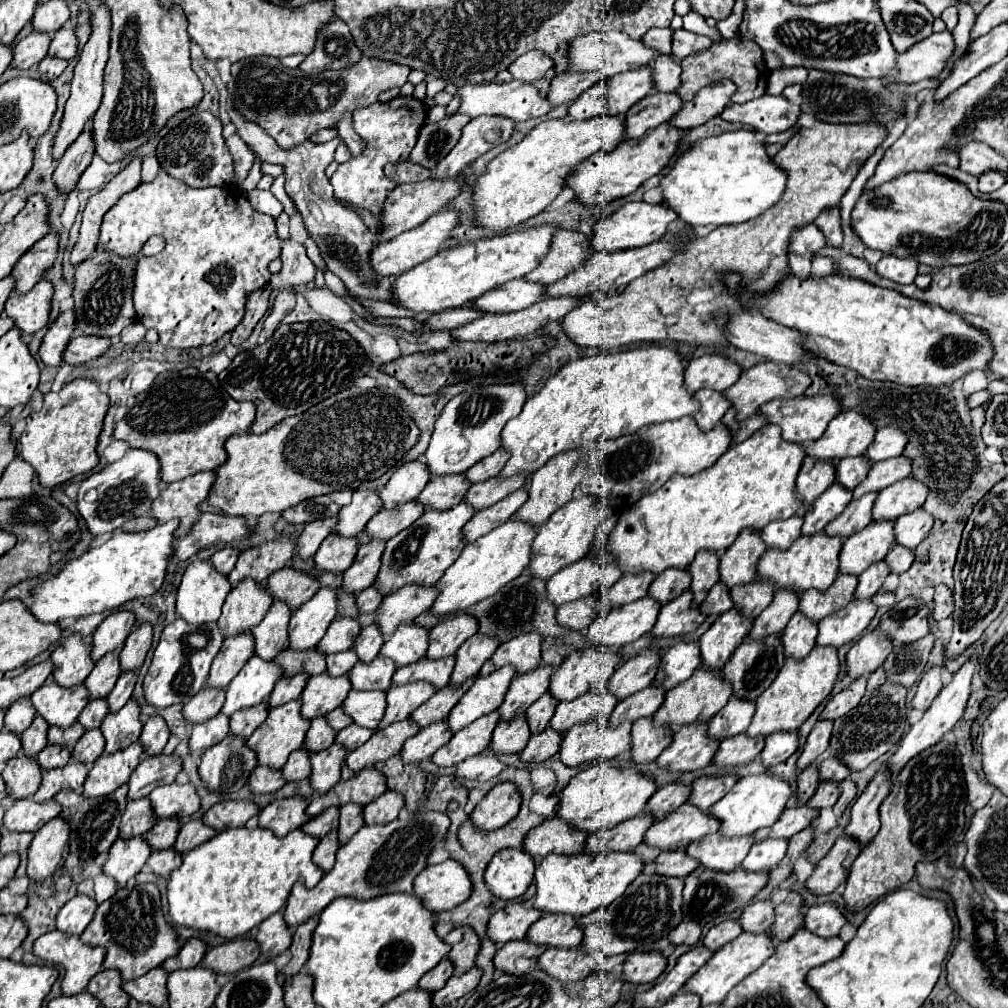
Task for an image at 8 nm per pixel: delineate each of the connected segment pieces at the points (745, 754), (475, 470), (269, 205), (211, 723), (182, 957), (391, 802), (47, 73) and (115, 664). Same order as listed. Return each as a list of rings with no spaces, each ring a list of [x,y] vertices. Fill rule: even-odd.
[[[743,734],[721,740],[721,746],[715,754],[715,764],[721,768],[733,768],[751,762],[765,746],[765,738],[745,738]]]
[[[499,448],[495,454],[483,458],[481,462],[477,462],[475,466],[471,466],[465,476],[469,478],[471,484],[475,482],[483,482],[483,480],[489,480],[493,476],[499,474],[499,470],[505,466],[505,462],[509,460],[509,452],[505,448]]]
[[[255,188],[255,190],[251,190],[247,196],[249,196],[251,206],[253,206],[255,210],[259,210],[261,214],[269,214],[269,216],[277,218],[277,216],[283,212],[283,204],[277,202],[271,192],[263,192],[263,190],[257,190],[257,188]]]
[[[219,712],[211,720],[205,720],[205,722],[193,726],[191,738],[189,738],[191,752],[201,754],[203,750],[207,750],[213,744],[221,742],[227,734],[229,734],[229,718],[225,718],[225,714]]]
[[[131,880],[113,898],[99,904],[95,918],[81,934],[81,940],[85,944],[91,944],[91,946],[105,946],[107,958],[103,962],[103,968],[121,970],[123,982],[127,982],[127,980],[133,980],[133,978],[147,974],[151,968],[161,966],[163,962],[163,968],[169,974],[175,970],[181,970],[181,968],[199,966],[205,952],[207,952],[207,944],[199,938],[191,938],[179,950],[177,936],[179,934],[175,932],[175,928],[169,926],[165,916],[163,916],[161,892],[159,892],[157,884],[137,884],[135,880]]]
[[[387,790],[385,794],[381,794],[381,798],[375,798],[373,802],[369,802],[369,806],[365,806],[365,824],[387,824],[399,816],[403,806],[403,796],[399,792]]]
[[[45,58],[41,64],[39,64],[39,72],[43,74],[43,80],[53,80],[57,76],[61,76],[61,72],[69,66],[67,60],[61,60],[61,58]]]
[[[113,650],[113,652],[105,654],[95,664],[93,672],[85,680],[85,686],[89,690],[89,698],[91,700],[93,698],[105,698],[113,690],[113,686],[115,686],[117,678],[121,676],[121,672],[123,670],[119,666],[119,650]]]

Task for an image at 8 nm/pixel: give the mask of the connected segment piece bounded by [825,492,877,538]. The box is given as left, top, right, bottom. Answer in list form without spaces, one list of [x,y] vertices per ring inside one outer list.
[[[877,492],[873,494],[865,494],[859,500],[851,500],[847,504],[847,508],[843,510],[843,514],[839,514],[833,522],[829,522],[829,526],[825,526],[825,532],[829,536],[851,536],[853,532],[865,528],[873,516],[871,516],[871,508],[873,502],[877,500]]]

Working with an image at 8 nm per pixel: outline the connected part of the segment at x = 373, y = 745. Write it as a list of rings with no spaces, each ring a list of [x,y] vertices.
[[[405,718],[401,722],[389,724],[385,728],[379,728],[373,732],[373,736],[359,746],[357,750],[347,754],[347,766],[355,772],[363,770],[365,766],[373,766],[381,760],[387,760],[393,754],[399,754],[403,748],[403,742],[417,734],[421,728],[411,720]]]

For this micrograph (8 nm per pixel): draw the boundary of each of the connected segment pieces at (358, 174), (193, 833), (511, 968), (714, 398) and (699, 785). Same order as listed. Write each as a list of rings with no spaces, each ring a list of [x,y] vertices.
[[[397,96],[391,102],[375,102],[373,106],[363,106],[353,110],[353,126],[361,136],[365,148],[359,156],[351,156],[345,164],[339,164],[331,176],[331,186],[335,196],[349,204],[351,208],[365,208],[371,214],[379,214],[387,194],[397,186],[393,180],[385,178],[383,166],[409,160],[409,154],[419,138],[419,132],[427,118],[427,106],[417,98]]]
[[[193,818],[193,820],[189,820],[189,822],[185,822],[185,824],[183,824],[183,828],[179,830],[179,836],[177,836],[177,840],[175,840],[175,846],[173,846],[173,848],[175,848],[177,852],[185,854],[185,852],[189,852],[189,850],[197,848],[199,844],[203,844],[203,842],[211,840],[215,834],[217,834],[217,830],[215,830],[215,828],[211,828],[211,826],[203,824],[203,820]]]
[[[513,940],[503,944],[495,954],[495,966],[509,974],[525,974],[537,968],[537,958],[547,950],[547,946],[537,946],[529,940]]]
[[[701,388],[699,392],[695,392],[695,398],[701,402],[701,410],[695,414],[695,420],[701,430],[711,430],[731,406],[723,392],[709,388]]]
[[[713,774],[699,776],[693,780],[693,790],[689,796],[689,804],[697,806],[701,812],[707,812],[713,802],[719,802],[739,780],[737,774]]]

